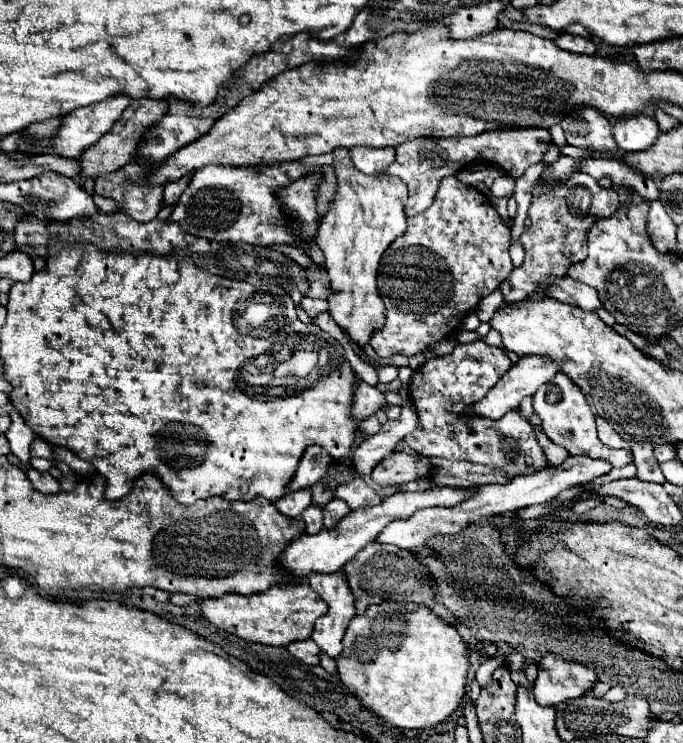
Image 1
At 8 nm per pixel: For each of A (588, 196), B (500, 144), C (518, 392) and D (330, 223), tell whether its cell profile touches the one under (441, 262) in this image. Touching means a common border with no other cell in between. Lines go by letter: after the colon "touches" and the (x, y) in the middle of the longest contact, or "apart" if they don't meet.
A: touches (506, 279)
B: touches (433, 199)
C: apart
D: touches (377, 281)

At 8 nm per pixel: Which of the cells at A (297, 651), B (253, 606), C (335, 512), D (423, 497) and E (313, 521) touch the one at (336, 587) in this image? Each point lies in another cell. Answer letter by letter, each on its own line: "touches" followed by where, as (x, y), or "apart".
A: touches (316, 644)
B: touches (322, 599)
C: apart
D: touches (323, 572)
E: apart

